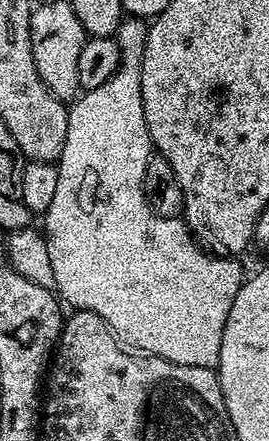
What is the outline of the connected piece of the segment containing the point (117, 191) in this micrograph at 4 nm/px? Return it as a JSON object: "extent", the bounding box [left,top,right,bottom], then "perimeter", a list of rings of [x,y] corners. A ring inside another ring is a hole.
{"extent":[42,18,245,369],"perimeter":[[[124,18],[117,32],[120,54],[119,68],[113,73],[113,77],[109,77],[109,81],[105,81],[105,85],[101,85],[92,91],[83,91],[70,104],[67,113],[69,133],[65,137],[65,149],[57,164],[59,168],[57,194],[53,196],[53,205],[49,205],[45,218],[42,220],[42,222],[44,221],[42,230],[45,232],[47,248],[49,249],[49,261],[53,264],[54,290],[57,292],[58,298],[68,308],[97,313],[97,317],[106,321],[107,326],[111,328],[111,334],[119,340],[120,344],[126,345],[136,352],[144,355],[156,355],[165,361],[173,361],[177,365],[193,365],[194,367],[215,369],[219,365],[221,337],[225,333],[225,321],[229,317],[229,309],[233,309],[233,301],[241,289],[245,272],[243,272],[243,267],[239,264],[238,258],[213,255],[209,251],[204,251],[195,242],[194,234],[187,228],[186,222],[182,218],[170,219],[169,217],[155,215],[151,206],[147,204],[147,198],[143,192],[143,178],[145,177],[145,165],[151,160],[153,154],[149,129],[145,125],[145,109],[141,105],[141,57],[143,56],[143,46],[147,40],[147,29],[148,24],[142,18]],[[126,279],[135,283],[135,292],[123,292],[123,282]]]}

